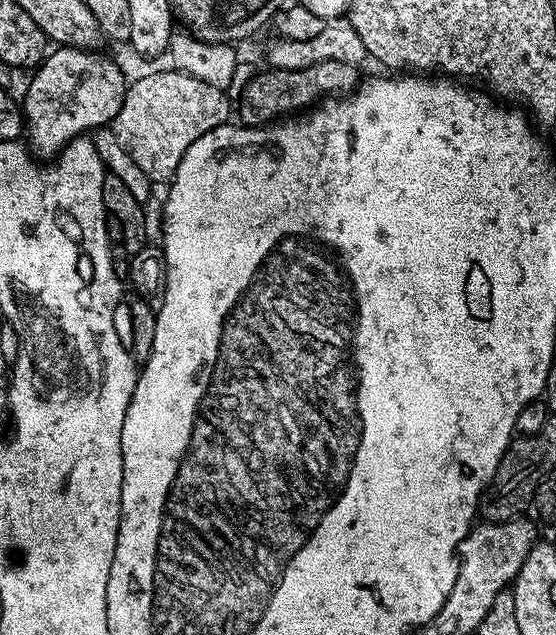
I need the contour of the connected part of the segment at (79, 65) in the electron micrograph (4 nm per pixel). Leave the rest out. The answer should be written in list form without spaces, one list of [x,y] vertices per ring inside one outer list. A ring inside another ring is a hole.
[[[62,46],[53,49],[35,67],[33,74],[36,75],[28,82],[24,102],[22,98],[22,113],[26,123],[26,142],[37,159],[48,160],[59,155],[73,138],[97,127],[107,127],[118,116],[129,83],[124,82],[118,63],[96,52],[92,48]]]

